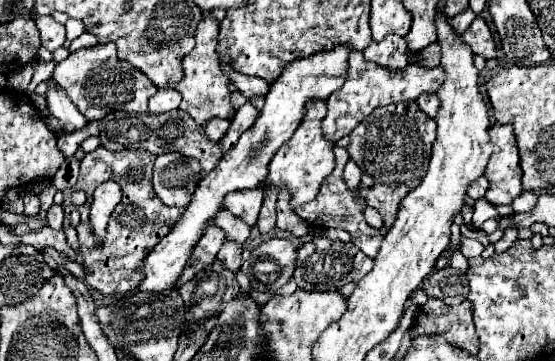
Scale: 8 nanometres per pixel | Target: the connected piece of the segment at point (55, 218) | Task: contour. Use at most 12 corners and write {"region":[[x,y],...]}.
{"region":[[52,204],[46,218],[50,228],[62,228],[64,210]]}

